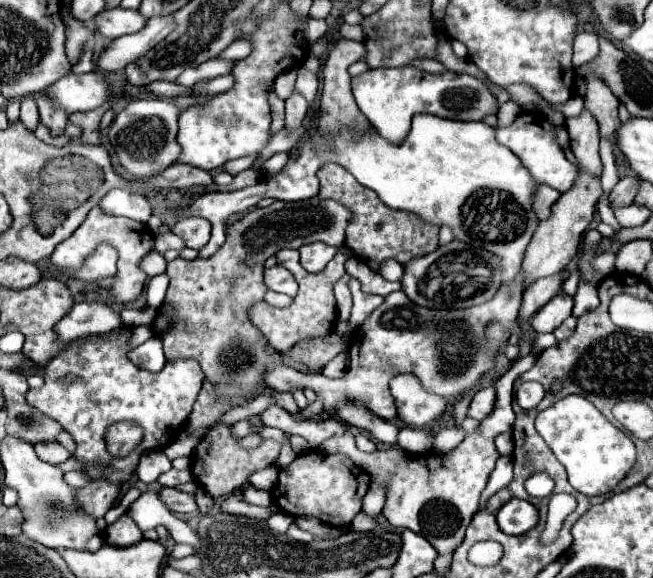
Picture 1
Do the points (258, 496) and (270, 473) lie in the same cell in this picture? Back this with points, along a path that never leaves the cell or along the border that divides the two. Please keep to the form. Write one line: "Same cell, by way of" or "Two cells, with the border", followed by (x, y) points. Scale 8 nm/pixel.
Two cells, with the border (247, 483), (252, 484), (257, 488), (272, 490)

